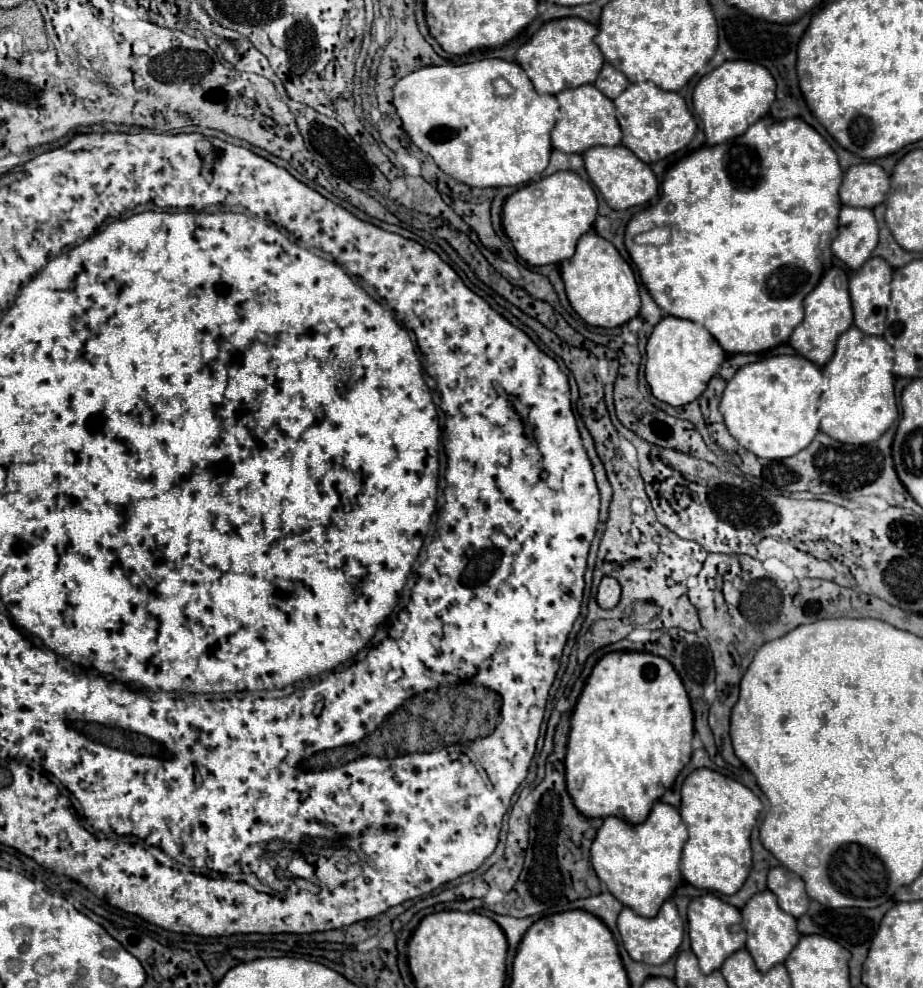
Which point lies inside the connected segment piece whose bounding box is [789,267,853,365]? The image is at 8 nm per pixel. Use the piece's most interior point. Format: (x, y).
(828, 313)

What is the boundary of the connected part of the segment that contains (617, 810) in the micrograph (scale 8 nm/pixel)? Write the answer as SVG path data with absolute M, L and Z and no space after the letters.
M611 651L593 667L575 705L567 743L567 791L585 817L615 815L629 823L647 819L655 801L672 788L677 775L691 759L693 711L675 667L659 655L637 651Z

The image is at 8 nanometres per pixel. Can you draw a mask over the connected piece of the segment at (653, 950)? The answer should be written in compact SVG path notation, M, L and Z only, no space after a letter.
M665 901L659 909L659 913L651 919L645 919L641 915L635 915L633 909L623 907L623 911L619 913L619 921L617 921L619 933L623 937L623 945L627 949L627 953L631 955L631 959L647 963L647 965L663 965L667 963L679 949L681 939L683 939L683 921L677 913L675 903Z

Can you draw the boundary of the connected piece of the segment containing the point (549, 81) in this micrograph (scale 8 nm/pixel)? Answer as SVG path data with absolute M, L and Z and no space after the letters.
M563 17L543 23L543 27L517 51L517 63L525 69L535 89L541 95L557 95L563 89L579 87L585 83L595 83L601 67L603 55L595 45L593 37L599 29L579 17Z

